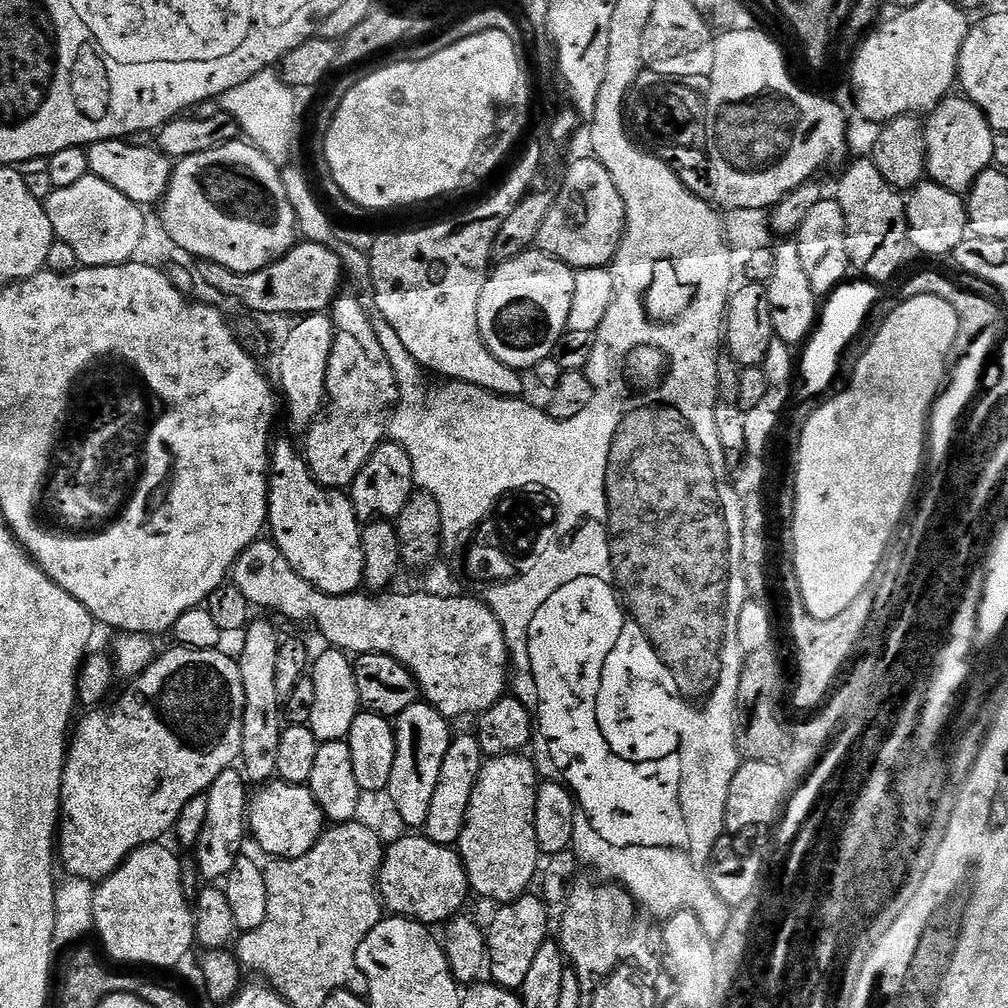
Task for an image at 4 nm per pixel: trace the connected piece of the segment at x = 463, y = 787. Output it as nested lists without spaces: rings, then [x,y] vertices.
[[[453,735],[452,744],[446,750],[446,758],[442,758],[438,786],[434,786],[434,798],[430,798],[430,814],[423,826],[428,839],[434,843],[445,846],[459,845],[470,798],[474,794],[474,786],[478,782],[478,774],[485,759],[484,752],[480,749],[479,739],[475,735]]]

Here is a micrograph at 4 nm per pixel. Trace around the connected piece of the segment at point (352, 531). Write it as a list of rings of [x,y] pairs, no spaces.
[[[277,439],[270,448],[270,471],[268,473],[268,522],[276,549],[290,562],[290,566],[317,593],[325,592],[329,598],[345,596],[357,591],[364,584],[364,555],[362,554],[362,521],[356,517],[351,495],[340,490],[323,488],[308,468],[308,461],[288,440]]]

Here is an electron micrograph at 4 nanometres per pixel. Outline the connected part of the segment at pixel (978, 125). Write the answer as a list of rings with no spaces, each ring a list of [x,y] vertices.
[[[949,95],[932,109],[924,124],[924,137],[928,155],[927,179],[946,190],[967,194],[978,174],[993,167],[993,130],[983,110],[963,95]]]

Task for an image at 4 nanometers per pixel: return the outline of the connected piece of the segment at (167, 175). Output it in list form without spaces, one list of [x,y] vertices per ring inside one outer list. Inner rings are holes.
[[[103,140],[87,149],[91,175],[110,182],[118,194],[126,194],[130,202],[141,206],[159,205],[168,192],[168,183],[172,180],[173,161],[164,156],[155,146],[143,148],[140,142],[123,140]]]

